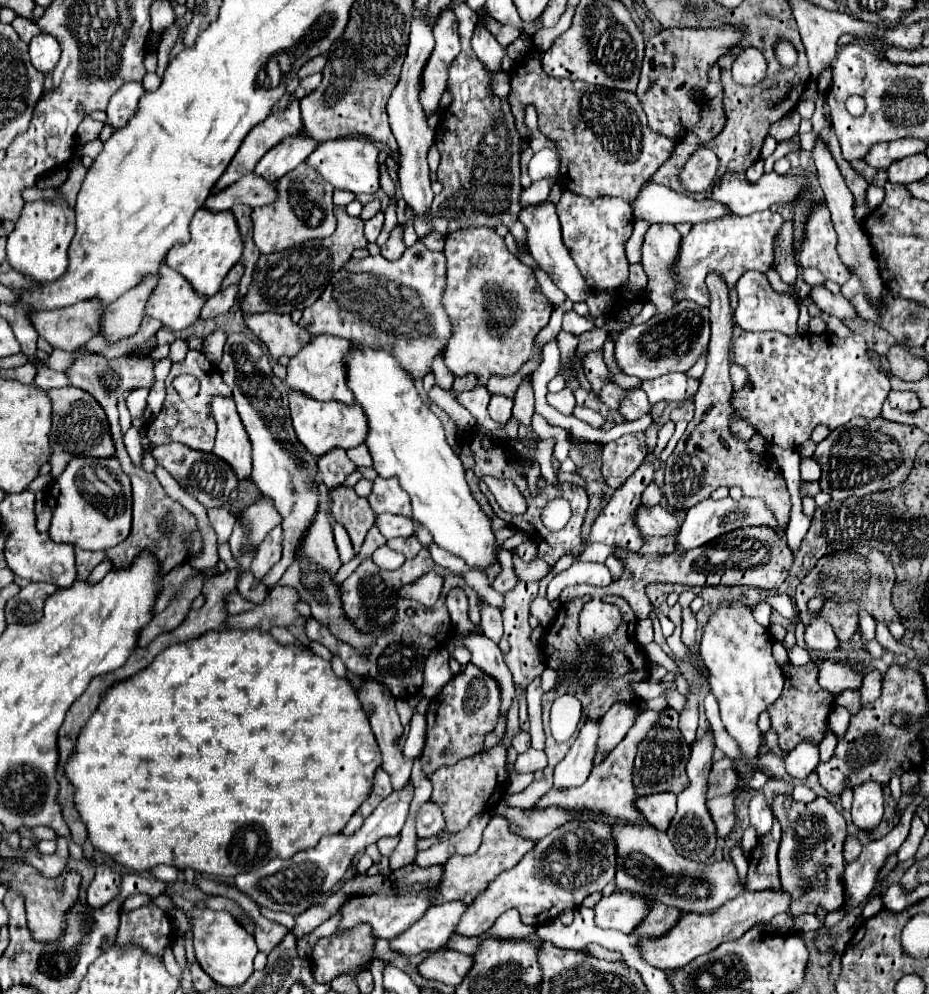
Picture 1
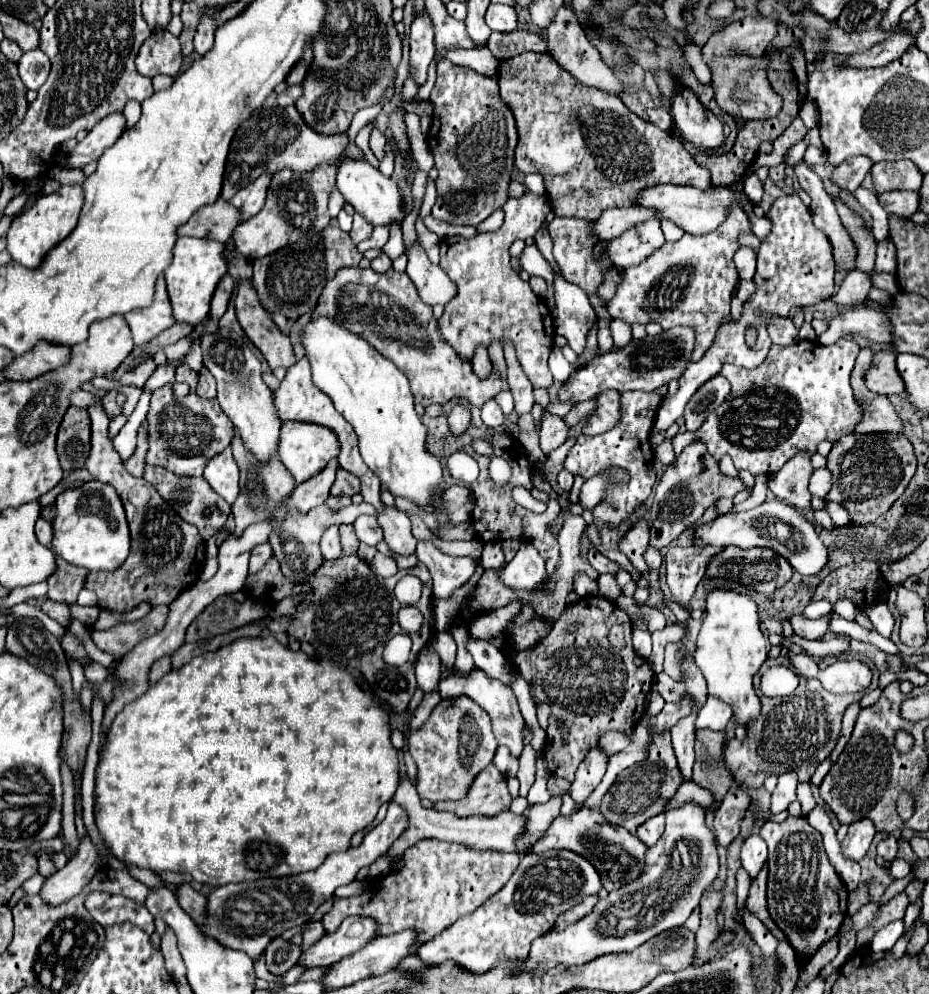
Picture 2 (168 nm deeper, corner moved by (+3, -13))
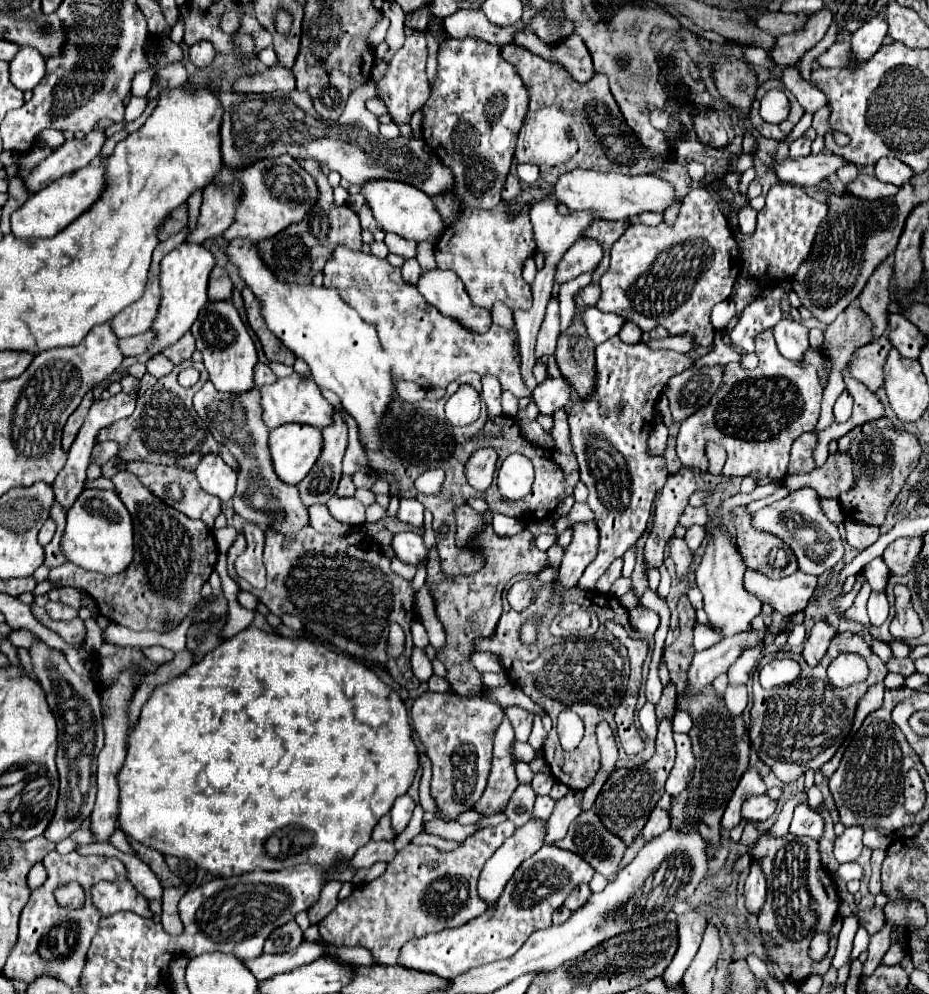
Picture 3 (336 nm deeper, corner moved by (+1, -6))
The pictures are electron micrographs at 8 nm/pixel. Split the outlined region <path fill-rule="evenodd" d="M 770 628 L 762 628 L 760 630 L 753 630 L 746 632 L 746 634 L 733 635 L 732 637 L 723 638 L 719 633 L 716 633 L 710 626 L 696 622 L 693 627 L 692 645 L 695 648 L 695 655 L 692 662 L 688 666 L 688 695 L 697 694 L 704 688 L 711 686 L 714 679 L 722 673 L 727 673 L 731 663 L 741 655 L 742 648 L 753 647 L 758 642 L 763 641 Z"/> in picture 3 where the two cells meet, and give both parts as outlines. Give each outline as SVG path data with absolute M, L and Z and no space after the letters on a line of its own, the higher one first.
M699 622L695 623L692 633L692 645L695 648L695 652L710 649L712 645L716 645L723 638L710 626L704 626L704 624Z
M762 628L722 638L710 649L695 652L692 662L688 666L688 695L697 694L704 688L711 686L714 679L722 673L727 673L731 663L741 655L742 648L753 647L763 641L770 628Z

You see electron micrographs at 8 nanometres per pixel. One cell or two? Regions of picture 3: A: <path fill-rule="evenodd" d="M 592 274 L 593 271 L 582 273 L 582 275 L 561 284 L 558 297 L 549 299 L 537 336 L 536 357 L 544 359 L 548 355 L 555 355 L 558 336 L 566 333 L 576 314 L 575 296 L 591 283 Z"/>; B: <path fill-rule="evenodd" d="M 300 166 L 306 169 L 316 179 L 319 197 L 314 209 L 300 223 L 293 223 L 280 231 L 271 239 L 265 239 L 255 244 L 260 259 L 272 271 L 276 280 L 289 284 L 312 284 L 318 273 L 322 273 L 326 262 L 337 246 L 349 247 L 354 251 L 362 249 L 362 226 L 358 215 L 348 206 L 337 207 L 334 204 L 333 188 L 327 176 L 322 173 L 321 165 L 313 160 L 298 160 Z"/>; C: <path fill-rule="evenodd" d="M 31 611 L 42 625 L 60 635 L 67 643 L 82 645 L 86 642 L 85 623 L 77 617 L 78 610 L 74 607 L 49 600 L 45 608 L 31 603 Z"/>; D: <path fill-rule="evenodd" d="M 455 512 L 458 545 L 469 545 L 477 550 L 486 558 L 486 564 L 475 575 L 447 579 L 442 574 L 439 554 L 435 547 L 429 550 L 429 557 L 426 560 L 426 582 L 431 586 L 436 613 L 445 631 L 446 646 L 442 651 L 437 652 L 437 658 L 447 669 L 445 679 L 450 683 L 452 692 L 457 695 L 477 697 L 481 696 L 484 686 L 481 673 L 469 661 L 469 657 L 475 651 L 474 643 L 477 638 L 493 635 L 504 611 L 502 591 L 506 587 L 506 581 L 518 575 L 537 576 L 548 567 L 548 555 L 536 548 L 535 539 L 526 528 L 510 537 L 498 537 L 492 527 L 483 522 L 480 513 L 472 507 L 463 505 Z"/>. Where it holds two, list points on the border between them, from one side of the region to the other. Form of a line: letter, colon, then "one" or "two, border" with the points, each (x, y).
A: two, border (558, 297), (557, 307), (560, 334)
B: one
C: two, border (45, 608), (45, 612), (53, 619), (71, 620), (76, 617)
D: one

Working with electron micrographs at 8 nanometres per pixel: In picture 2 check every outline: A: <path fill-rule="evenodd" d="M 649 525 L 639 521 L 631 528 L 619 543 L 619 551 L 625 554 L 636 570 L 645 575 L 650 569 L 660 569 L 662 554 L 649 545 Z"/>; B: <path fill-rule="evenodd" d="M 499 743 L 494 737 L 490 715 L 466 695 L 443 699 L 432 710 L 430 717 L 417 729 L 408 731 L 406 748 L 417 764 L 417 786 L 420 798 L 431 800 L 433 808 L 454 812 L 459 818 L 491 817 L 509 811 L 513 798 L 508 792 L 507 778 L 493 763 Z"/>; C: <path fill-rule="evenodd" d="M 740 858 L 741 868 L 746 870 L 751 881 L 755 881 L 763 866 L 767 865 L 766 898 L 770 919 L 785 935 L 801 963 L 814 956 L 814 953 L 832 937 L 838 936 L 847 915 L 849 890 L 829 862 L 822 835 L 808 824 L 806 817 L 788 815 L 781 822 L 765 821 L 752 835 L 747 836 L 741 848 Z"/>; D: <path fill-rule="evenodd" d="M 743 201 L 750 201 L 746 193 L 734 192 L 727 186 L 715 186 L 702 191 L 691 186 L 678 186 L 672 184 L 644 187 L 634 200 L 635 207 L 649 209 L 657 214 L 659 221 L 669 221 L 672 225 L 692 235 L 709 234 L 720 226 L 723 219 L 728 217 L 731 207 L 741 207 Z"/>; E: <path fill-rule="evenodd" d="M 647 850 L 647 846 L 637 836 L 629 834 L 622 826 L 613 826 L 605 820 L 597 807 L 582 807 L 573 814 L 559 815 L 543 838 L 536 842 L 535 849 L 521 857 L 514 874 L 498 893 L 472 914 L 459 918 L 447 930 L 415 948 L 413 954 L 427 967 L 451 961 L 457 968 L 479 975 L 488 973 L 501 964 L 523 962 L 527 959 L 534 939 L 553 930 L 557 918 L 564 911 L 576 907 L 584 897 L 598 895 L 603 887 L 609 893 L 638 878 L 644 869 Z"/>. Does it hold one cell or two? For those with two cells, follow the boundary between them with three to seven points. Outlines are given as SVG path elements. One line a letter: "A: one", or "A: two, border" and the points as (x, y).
A: two, border (649, 545), (643, 552), (643, 558), (650, 568)
B: two, border (492, 763), (474, 778), (464, 798), (461, 800), (440, 800), (433, 803)
C: two, border (755, 832), (761, 837), (767, 847), (767, 864)
D: one
E: two, border (531, 853), (548, 849), (571, 850), (582, 856), (595, 869), (602, 887)

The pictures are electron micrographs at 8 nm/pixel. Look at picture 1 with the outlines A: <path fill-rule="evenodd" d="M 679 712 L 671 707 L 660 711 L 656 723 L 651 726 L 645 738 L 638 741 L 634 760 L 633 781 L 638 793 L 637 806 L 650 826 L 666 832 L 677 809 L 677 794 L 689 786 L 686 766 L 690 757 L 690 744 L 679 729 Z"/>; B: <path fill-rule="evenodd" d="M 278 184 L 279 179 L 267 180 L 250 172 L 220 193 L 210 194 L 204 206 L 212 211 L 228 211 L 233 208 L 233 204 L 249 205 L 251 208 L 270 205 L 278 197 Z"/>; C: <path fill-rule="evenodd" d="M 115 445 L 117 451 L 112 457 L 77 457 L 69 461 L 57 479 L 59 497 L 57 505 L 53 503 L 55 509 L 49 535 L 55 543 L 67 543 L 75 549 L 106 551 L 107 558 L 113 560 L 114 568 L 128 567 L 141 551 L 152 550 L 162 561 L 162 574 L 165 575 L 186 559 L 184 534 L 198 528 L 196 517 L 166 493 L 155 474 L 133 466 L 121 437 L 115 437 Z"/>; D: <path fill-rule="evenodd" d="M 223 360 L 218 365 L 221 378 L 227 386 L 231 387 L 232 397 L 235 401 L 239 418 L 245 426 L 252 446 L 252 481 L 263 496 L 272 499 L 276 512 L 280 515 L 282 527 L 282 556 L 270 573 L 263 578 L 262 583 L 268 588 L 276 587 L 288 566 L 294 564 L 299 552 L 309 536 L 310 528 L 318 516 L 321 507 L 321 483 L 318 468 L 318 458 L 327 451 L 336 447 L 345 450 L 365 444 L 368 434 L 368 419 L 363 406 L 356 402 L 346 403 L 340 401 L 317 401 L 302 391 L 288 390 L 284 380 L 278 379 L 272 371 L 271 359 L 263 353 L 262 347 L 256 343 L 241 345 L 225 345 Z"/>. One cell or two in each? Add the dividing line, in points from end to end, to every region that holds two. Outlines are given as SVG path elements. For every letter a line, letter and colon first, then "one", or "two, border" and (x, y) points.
A: two, border (676, 794), (669, 791), (652, 792), (638, 798)
B: one
C: two, border (115, 454), (130, 481), (131, 527), (123, 540), (106, 551)
D: two, border (288, 390), (287, 401), (292, 429), (298, 440), (317, 458)

